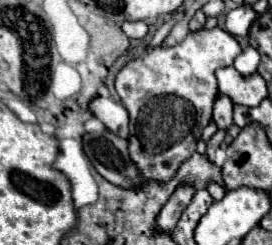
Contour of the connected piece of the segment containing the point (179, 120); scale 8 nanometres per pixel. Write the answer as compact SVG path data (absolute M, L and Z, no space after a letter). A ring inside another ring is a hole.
M215 26L211 30L189 32L183 42L173 48L151 48L145 56L129 60L125 68L117 74L115 88L117 94L131 116L129 124L129 154L135 164L141 168L141 176L145 180L171 180L173 172L177 172L179 164L187 160L195 152L195 144L201 138L203 128L211 120L213 102L219 94L215 86L215 70L231 66L235 56L241 54L241 46L233 34Z

